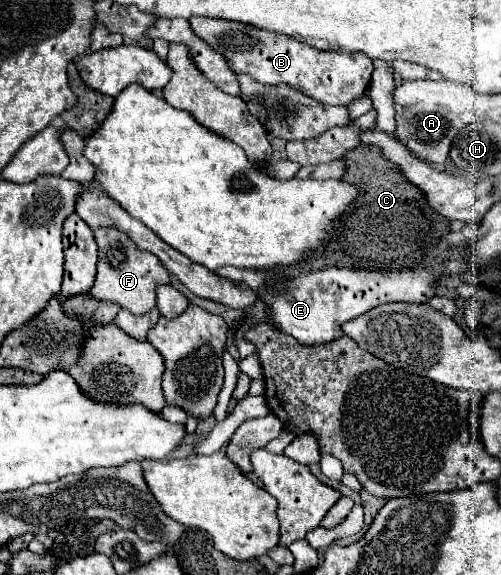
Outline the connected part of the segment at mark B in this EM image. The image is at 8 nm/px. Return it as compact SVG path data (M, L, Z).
M193 16L189 24L201 40L205 40L227 60L229 68L235 74L247 74L263 84L293 84L295 88L309 92L309 96L313 96L321 104L349 104L351 100L359 98L371 82L373 62L369 60L369 56L361 56L359 52L321 52L289 36L261 32L261 28L253 28L241 22Z

